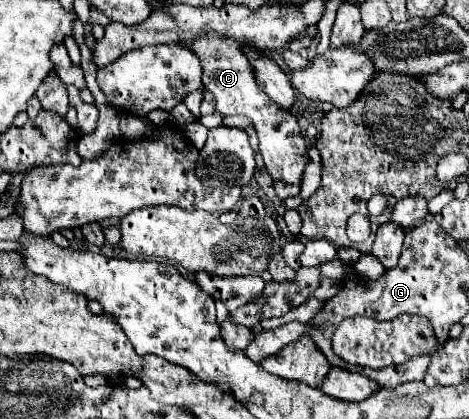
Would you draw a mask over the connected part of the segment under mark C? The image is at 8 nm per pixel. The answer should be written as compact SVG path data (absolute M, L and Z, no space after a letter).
M207 33L195 39L181 41L179 45L187 47L199 57L203 67L203 85L207 91L215 95L217 111L221 115L249 117L259 135L259 153L263 155L267 173L275 181L301 183L303 169L309 163L309 155L307 155L307 143L299 129L299 121L291 111L281 109L259 89L259 85L253 79L253 69L249 67L249 61L245 59L245 55L241 55L239 43L233 39L223 39L217 33Z

